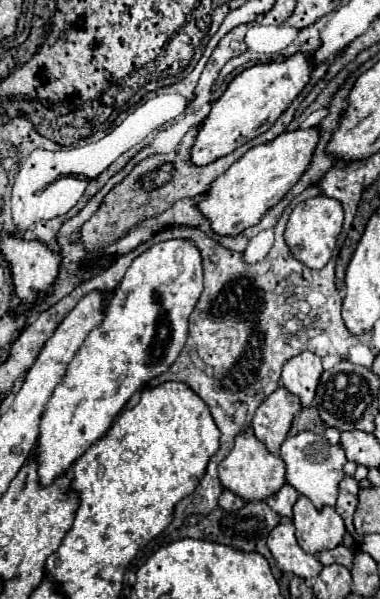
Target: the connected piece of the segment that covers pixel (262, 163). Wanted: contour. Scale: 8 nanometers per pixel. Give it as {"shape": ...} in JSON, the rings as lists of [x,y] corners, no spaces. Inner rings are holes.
{"shape":[[[294,130],[282,132],[268,144],[250,148],[238,162],[234,162],[222,176],[210,184],[208,192],[198,202],[198,210],[208,218],[212,230],[218,236],[238,236],[250,226],[256,226],[268,208],[278,204],[284,194],[306,172],[314,146],[318,142],[318,130]]]}

